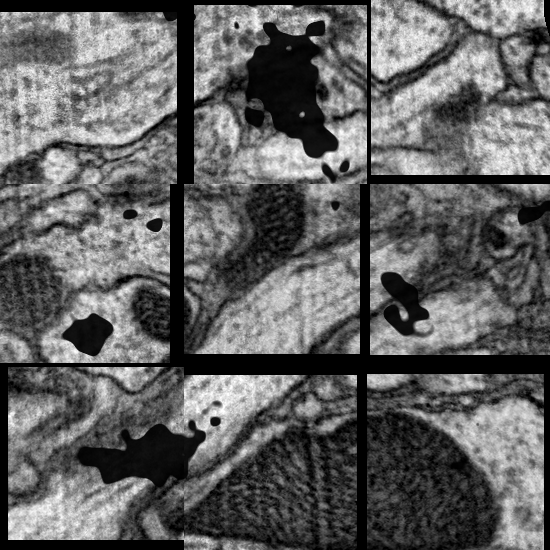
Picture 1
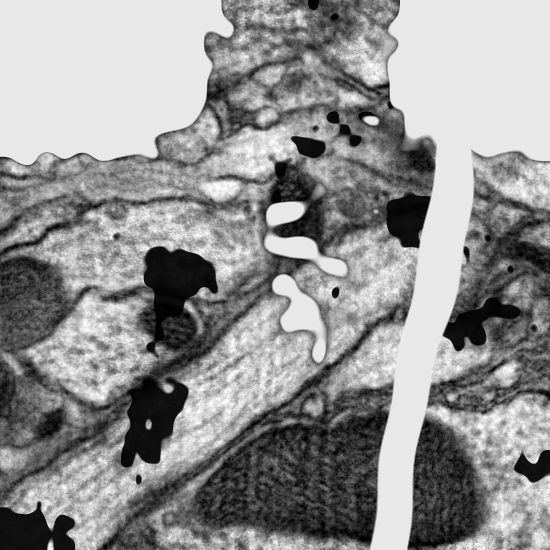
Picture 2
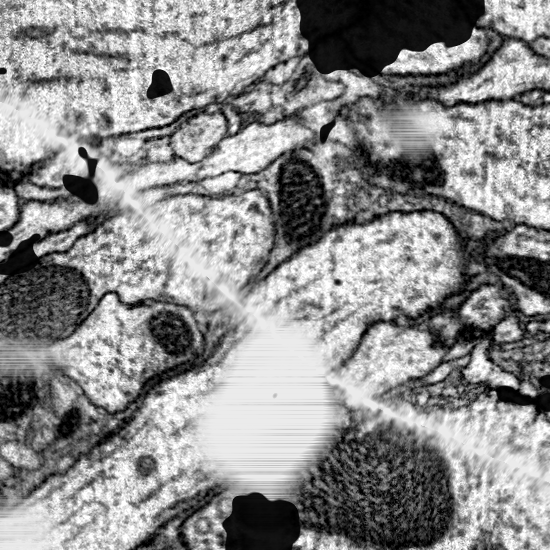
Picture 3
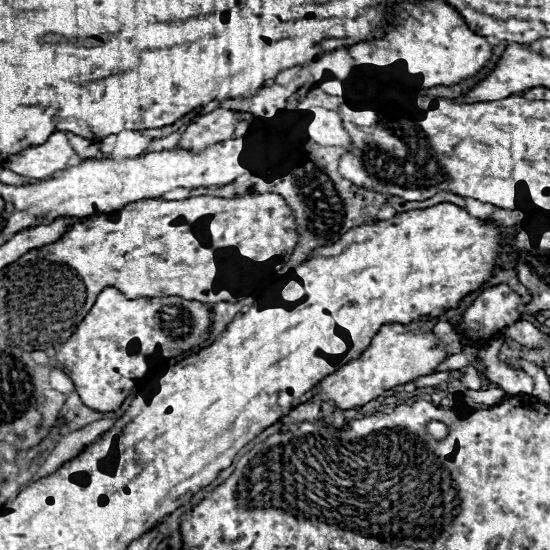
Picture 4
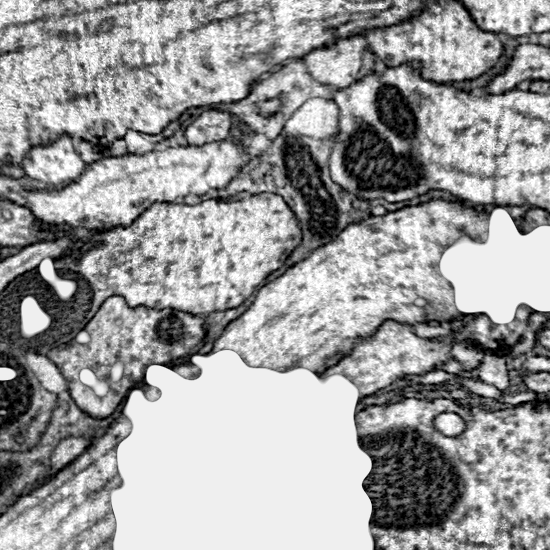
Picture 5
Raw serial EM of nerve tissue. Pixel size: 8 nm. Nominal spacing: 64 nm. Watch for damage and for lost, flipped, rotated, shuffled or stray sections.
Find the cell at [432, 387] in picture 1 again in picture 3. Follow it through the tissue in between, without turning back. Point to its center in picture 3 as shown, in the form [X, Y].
[479, 371]

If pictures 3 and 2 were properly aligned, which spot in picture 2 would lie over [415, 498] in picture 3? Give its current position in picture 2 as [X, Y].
[429, 497]

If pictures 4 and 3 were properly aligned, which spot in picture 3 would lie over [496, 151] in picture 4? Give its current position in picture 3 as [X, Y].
[488, 158]

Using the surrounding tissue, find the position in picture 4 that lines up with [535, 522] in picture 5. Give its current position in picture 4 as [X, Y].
[525, 539]

